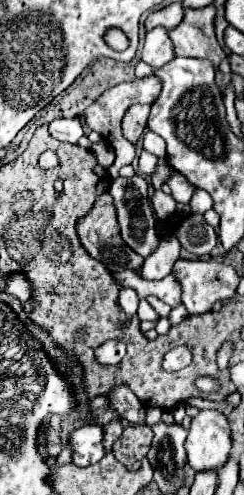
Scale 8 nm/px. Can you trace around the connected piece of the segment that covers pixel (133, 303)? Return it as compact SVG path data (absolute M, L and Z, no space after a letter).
M128 287L122 289L120 291L120 305L126 311L126 315L132 317L136 313L136 309L138 309L138 295L136 295L136 291L128 289Z

